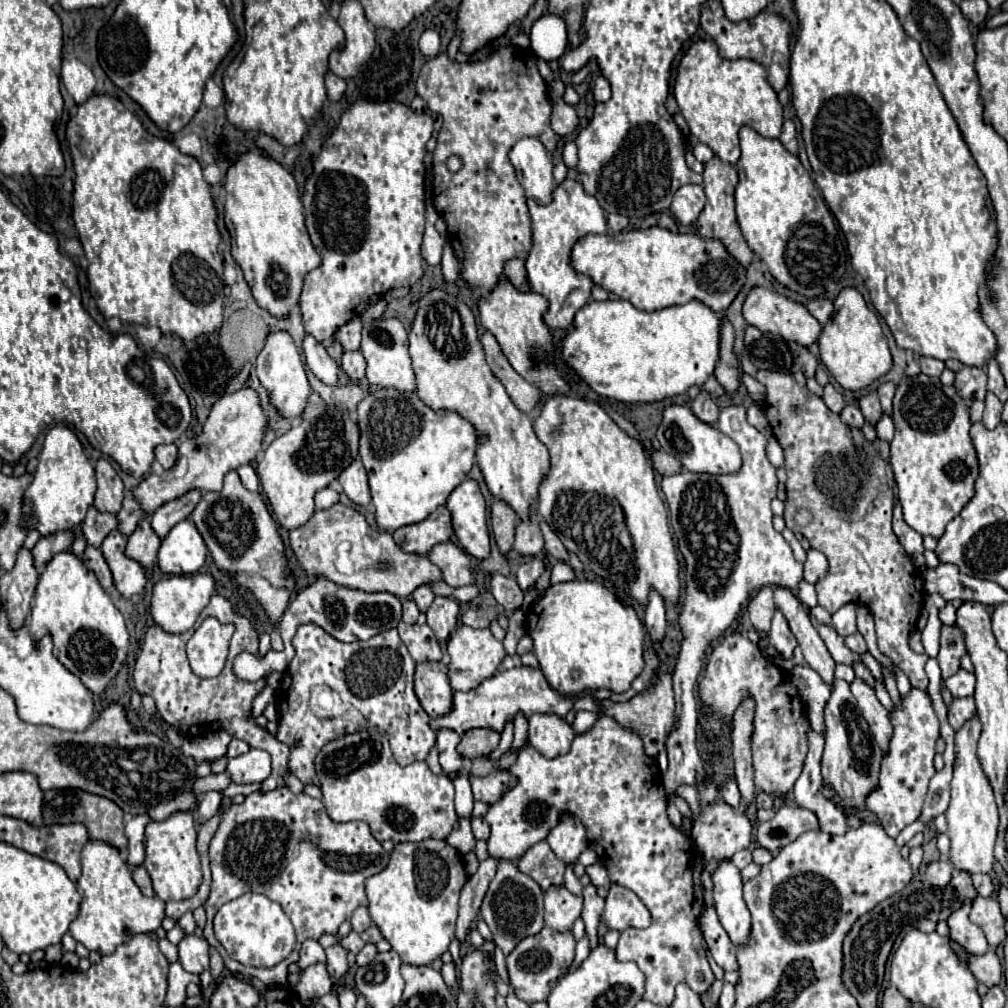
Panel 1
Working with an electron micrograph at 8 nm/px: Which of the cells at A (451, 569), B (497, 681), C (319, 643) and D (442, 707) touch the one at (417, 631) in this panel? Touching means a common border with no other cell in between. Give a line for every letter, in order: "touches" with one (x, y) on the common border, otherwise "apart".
A: apart
B: apart
C: touches (405, 646)
D: touches (430, 661)

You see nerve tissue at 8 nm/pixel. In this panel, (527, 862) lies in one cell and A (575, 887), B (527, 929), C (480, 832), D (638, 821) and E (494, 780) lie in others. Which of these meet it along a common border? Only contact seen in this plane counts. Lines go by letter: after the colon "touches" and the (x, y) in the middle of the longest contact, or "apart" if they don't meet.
A: touches (563, 876)
B: touches (529, 877)
C: apart
D: touches (529, 848)
E: apart

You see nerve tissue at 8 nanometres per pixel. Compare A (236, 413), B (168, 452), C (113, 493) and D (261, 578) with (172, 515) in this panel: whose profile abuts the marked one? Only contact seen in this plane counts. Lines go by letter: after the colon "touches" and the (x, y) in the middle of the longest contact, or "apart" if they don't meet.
A: touches (174, 499)
B: apart
C: apart
D: touches (196, 505)

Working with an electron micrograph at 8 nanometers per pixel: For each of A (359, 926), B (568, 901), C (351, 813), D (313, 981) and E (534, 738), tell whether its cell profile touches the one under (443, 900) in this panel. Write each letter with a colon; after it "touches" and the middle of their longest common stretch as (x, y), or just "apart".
A: touches (369, 914)
B: apart
C: touches (421, 841)
D: apart
E: apart

